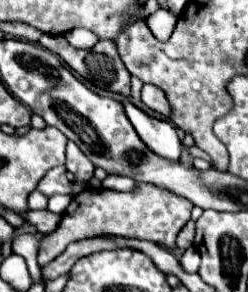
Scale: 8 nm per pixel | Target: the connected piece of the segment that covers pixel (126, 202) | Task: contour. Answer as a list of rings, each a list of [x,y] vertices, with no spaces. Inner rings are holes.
[[[136,182],[136,188],[130,192],[116,192],[116,190],[106,190],[106,188],[84,190],[72,198],[58,230],[42,240],[40,252],[38,252],[38,264],[42,266],[50,262],[74,240],[92,238],[92,236],[100,236],[106,232],[124,236],[124,238],[150,240],[150,242],[156,242],[172,250],[176,248],[178,232],[190,220],[192,206],[194,204],[186,200],[184,196],[178,196],[174,192],[168,192],[166,188],[146,184],[146,182]]]

